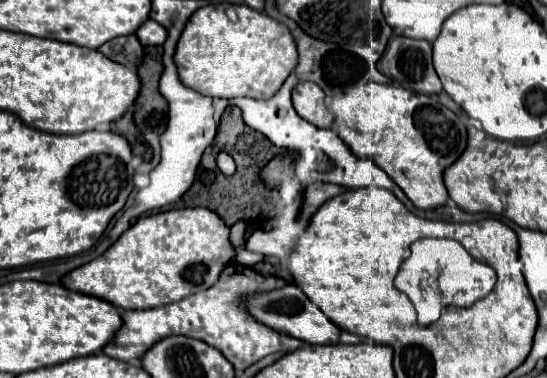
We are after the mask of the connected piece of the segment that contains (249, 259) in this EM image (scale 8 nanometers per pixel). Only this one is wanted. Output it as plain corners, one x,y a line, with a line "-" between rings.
243,249
243,251
237,253
237,261
243,263
243,265
247,265
247,267
251,267
251,265
255,265
257,261
263,261
263,255
259,255
259,253
251,253
251,251

